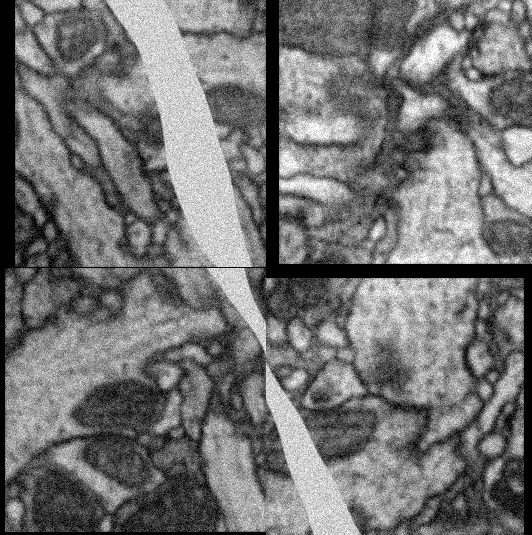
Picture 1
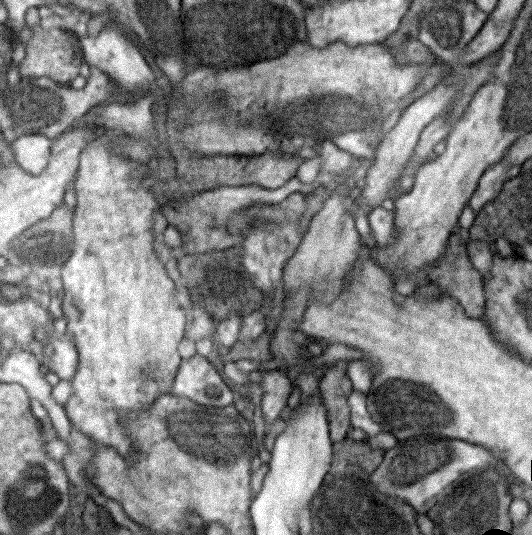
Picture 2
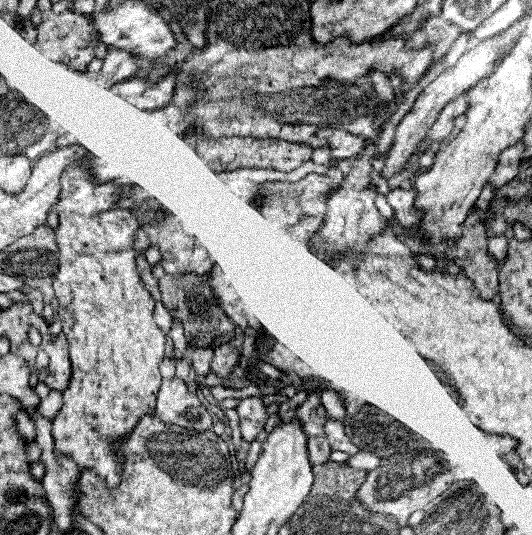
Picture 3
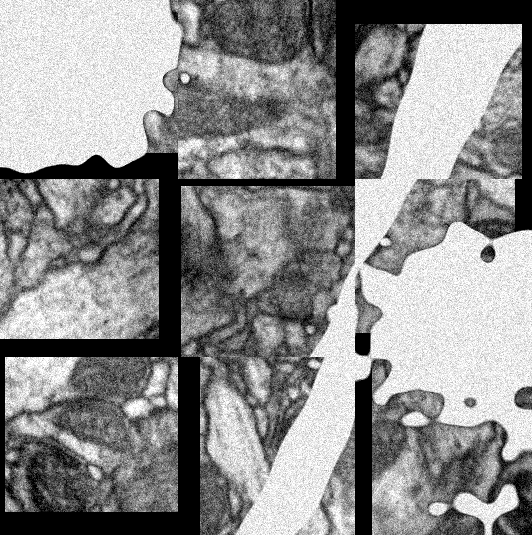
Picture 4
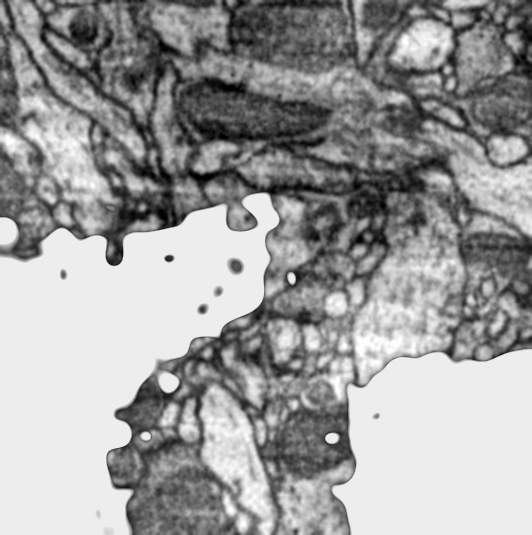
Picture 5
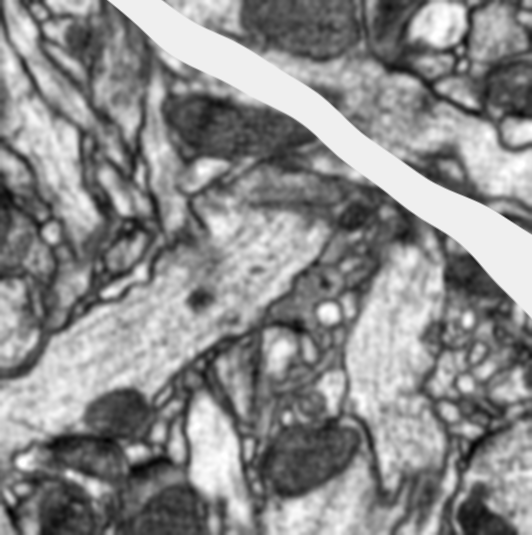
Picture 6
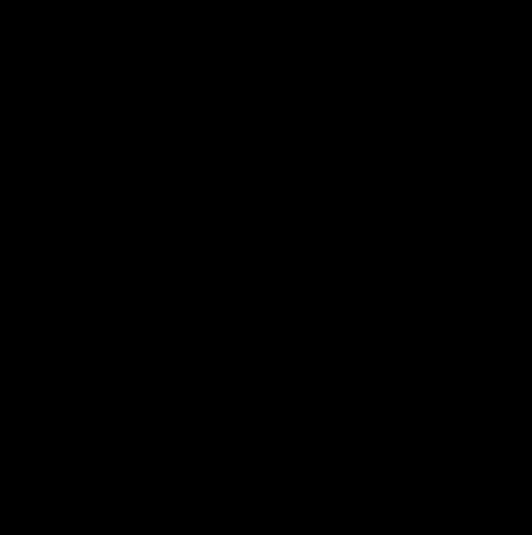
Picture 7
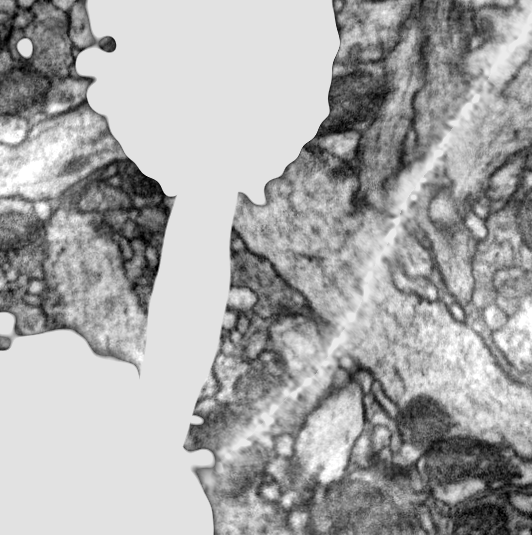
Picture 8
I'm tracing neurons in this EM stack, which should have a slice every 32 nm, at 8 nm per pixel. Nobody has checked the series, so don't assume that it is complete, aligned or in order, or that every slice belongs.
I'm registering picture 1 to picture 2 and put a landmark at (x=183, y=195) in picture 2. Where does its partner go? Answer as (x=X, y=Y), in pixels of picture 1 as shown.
(x=367, y=188)

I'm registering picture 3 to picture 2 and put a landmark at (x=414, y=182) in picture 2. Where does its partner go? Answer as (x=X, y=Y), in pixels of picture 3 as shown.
(x=433, y=161)

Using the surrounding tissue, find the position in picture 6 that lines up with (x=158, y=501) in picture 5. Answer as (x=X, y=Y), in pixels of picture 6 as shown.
(x=147, y=517)

